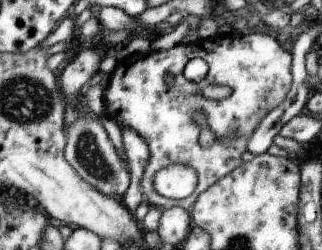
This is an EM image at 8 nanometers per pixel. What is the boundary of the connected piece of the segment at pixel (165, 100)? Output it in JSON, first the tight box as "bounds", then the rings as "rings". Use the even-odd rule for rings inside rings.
{"bounds":[104,32,292,213],"rings":[[[238,32],[226,34],[217,34],[209,39],[198,38],[195,43],[188,45],[178,44],[167,51],[151,51],[146,58],[140,57],[136,63],[127,67],[120,67],[119,71],[114,73],[109,81],[109,85],[104,91],[104,115],[110,120],[114,120],[120,128],[129,128],[131,131],[138,133],[149,146],[149,157],[147,167],[143,172],[141,187],[145,201],[151,207],[156,207],[162,211],[167,208],[181,206],[186,212],[190,213],[200,196],[200,193],[206,191],[219,178],[225,177],[236,167],[242,165],[242,154],[247,151],[248,141],[258,128],[258,125],[266,118],[266,115],[273,111],[286,98],[287,92],[292,82],[292,53],[285,51],[279,43],[264,33],[250,33],[243,35]],[[195,58],[201,58],[206,61],[210,67],[208,76],[202,79],[200,83],[188,82],[183,75],[185,66],[188,61]],[[171,74],[175,78],[173,87],[167,87],[165,76]],[[209,85],[226,85],[232,89],[232,95],[220,101],[206,99],[202,95],[202,90]],[[202,109],[208,115],[208,124],[210,131],[216,136],[216,141],[206,147],[200,146],[200,127],[191,119],[195,110]],[[169,163],[178,163],[192,166],[197,172],[199,183],[193,194],[187,199],[172,200],[159,195],[153,187],[152,177]]]}

